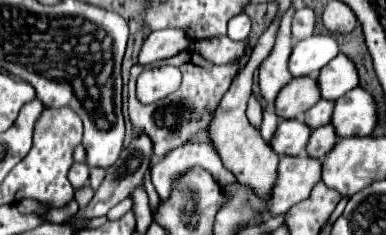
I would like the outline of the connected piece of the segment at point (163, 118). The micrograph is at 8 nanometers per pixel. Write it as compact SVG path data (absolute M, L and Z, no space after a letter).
M190 50L188 52L180 52L178 56L170 58L168 64L180 68L180 72L182 72L182 84L178 88L178 110L176 110L176 102L170 102L170 100L166 104L164 102L142 104L136 98L136 78L144 70L144 66L136 64L132 68L130 82L128 82L128 88L130 88L130 96L128 96L130 120L132 120L134 128L138 128L146 136L150 136L150 140L154 144L154 158L156 160L160 160L172 148L182 146L184 142L188 142L198 130L206 130L206 126L210 124L210 116L218 108L220 98L230 88L234 76L240 70L240 64L226 64L226 66L208 64L206 60L202 60L202 56L198 56L196 52L190 52Z

